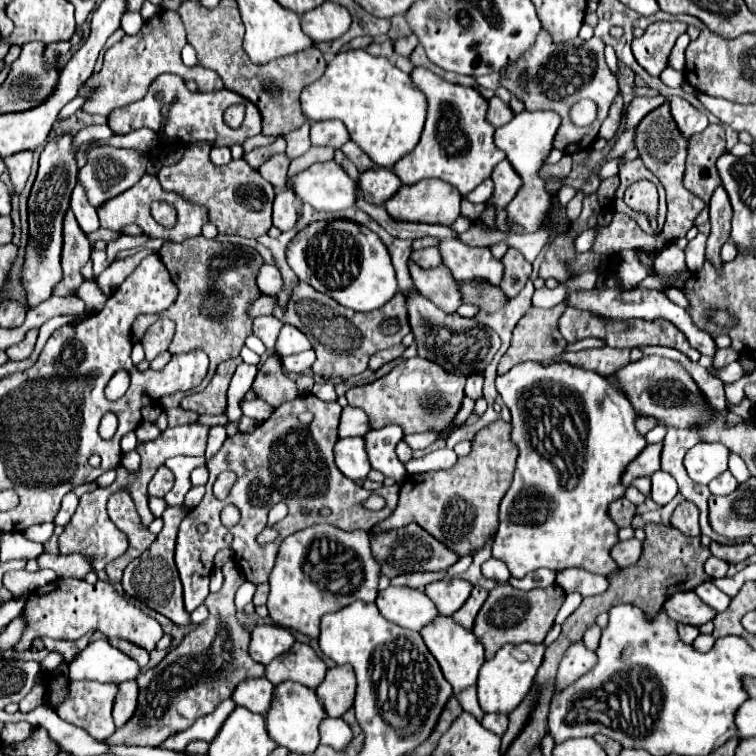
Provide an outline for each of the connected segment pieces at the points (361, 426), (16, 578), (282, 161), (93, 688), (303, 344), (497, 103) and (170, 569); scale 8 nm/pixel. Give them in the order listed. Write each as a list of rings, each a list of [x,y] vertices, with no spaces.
[[[346,405],[342,409],[338,435],[340,437],[356,437],[356,435],[362,437],[368,431],[372,431],[372,427],[368,425],[368,415],[362,409],[356,409],[352,405]]]
[[[26,569],[24,571],[8,571],[4,573],[4,587],[12,593],[16,593],[18,597],[46,585],[48,581],[54,581],[56,579],[56,573],[50,571],[50,569],[44,569],[44,571],[36,571],[36,573],[28,573]]]
[[[274,155],[258,171],[266,181],[270,181],[274,185],[276,193],[280,193],[288,181],[288,177],[286,177],[288,165],[290,165],[290,159],[286,155]]]
[[[68,681],[68,695],[54,711],[66,723],[86,729],[94,739],[106,741],[114,731],[112,705],[118,685],[98,681]]]
[[[284,325],[280,335],[278,335],[278,343],[274,347],[274,351],[282,357],[292,355],[292,353],[300,353],[300,351],[308,351],[310,349],[310,341],[308,337],[304,337],[304,333],[300,333],[294,325]]]
[[[492,97],[490,101],[488,101],[488,121],[494,125],[494,127],[502,127],[502,125],[506,125],[508,121],[512,121],[512,115],[514,115],[514,111],[510,109],[510,105],[508,103],[504,103],[500,97]]]
[[[166,507],[164,515],[164,527],[158,533],[156,541],[134,561],[128,563],[128,567],[124,569],[124,577],[122,577],[122,587],[124,593],[138,599],[140,603],[148,605],[150,609],[162,613],[164,617],[168,617],[170,621],[174,621],[176,625],[192,625],[190,621],[190,613],[184,607],[184,599],[182,599],[182,583],[178,577],[178,569],[174,565],[174,543],[176,543],[176,531],[180,521],[184,519],[184,511],[182,507]]]

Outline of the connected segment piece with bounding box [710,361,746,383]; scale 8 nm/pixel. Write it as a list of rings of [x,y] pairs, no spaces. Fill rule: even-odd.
[[[734,361],[734,363],[730,363],[728,367],[724,367],[722,371],[714,371],[714,369],[710,369],[716,377],[720,377],[724,383],[730,383],[730,381],[738,381],[738,379],[742,379],[742,377],[746,377],[746,371],[742,369],[742,365],[738,363],[738,361]]]

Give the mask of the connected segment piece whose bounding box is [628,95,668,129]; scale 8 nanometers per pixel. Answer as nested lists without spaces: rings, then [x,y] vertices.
[[[658,95],[658,97],[636,97],[630,103],[630,107],[628,107],[628,129],[638,125],[650,111],[658,109],[664,103],[668,103],[668,99],[664,95]]]

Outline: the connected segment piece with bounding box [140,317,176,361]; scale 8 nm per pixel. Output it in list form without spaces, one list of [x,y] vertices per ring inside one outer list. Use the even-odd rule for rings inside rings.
[[[166,317],[156,321],[144,335],[144,339],[140,341],[144,345],[144,351],[146,351],[146,359],[152,361],[156,355],[160,355],[162,351],[168,349],[168,345],[172,343],[172,333],[174,333],[174,327],[172,321],[168,321]]]

